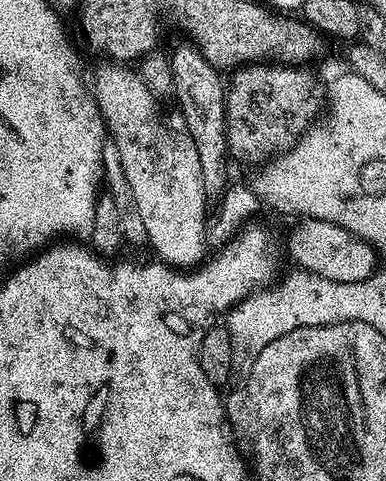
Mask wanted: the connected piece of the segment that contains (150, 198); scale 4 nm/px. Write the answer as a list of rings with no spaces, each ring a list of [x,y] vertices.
[[[108,63],[105,69],[97,71],[94,96],[107,136],[111,144],[118,147],[118,159],[122,159],[122,171],[126,171],[130,191],[134,191],[136,210],[138,215],[142,215],[148,245],[156,252],[153,254],[164,264],[185,271],[201,264],[206,257],[206,194],[202,183],[202,163],[198,160],[194,139],[190,139],[188,128],[184,126],[184,118],[175,112],[163,113],[160,110],[161,98],[153,92],[139,72],[120,63]]]

